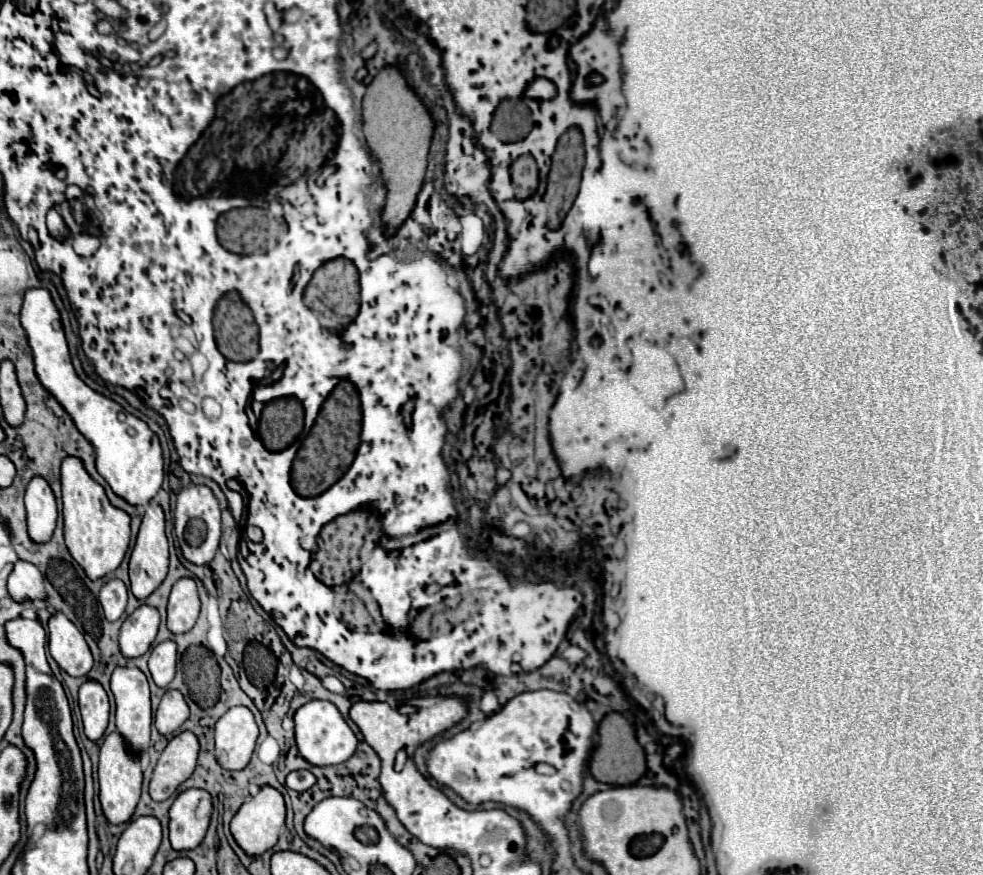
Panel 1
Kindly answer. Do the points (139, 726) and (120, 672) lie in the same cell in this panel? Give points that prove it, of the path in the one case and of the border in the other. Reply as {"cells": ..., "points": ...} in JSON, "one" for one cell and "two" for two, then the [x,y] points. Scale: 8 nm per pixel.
{"cells":"one","points":[[145,720]]}

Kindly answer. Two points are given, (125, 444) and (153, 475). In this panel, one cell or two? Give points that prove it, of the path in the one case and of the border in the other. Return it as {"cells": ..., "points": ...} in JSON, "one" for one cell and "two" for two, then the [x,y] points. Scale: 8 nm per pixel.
{"cells":"one","points":[[125,479],[152,484]]}

